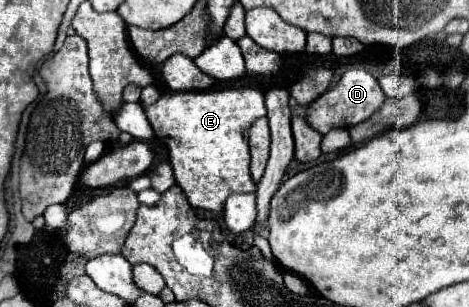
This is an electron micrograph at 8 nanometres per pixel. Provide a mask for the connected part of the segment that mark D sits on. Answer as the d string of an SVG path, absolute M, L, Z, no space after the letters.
M348 70L338 84L334 84L326 94L322 94L308 106L306 122L320 134L328 134L332 128L352 128L370 118L384 100L386 96L372 74L364 70Z

